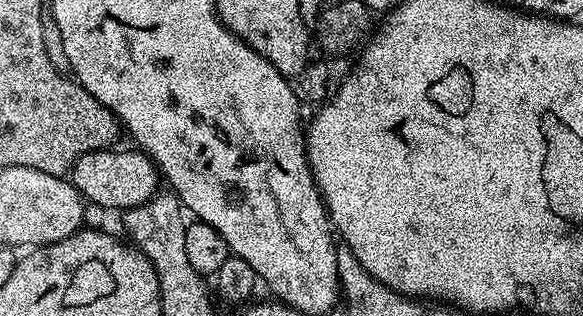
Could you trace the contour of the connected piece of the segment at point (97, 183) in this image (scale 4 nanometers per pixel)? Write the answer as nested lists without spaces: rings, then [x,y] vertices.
[[[140,149],[133,151],[88,151],[73,162],[71,182],[88,202],[105,208],[128,209],[149,202],[158,194],[159,172],[156,163]]]

